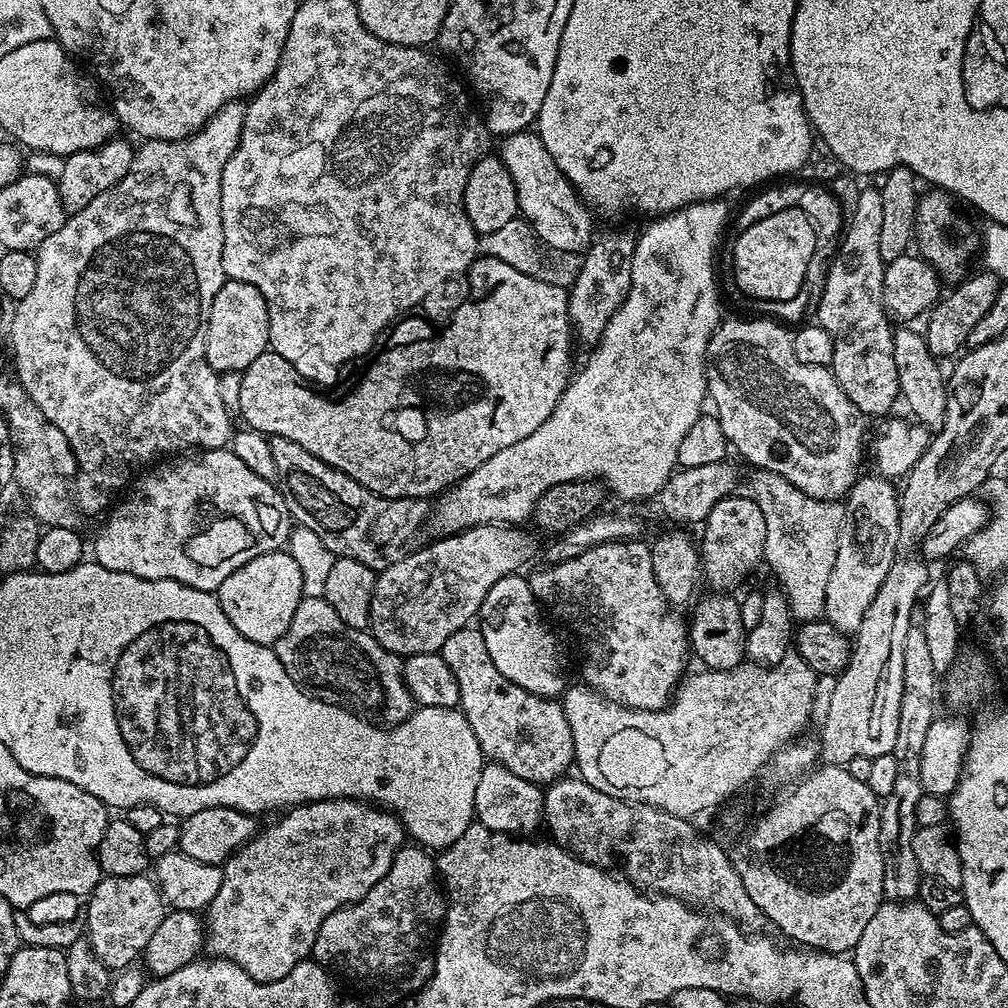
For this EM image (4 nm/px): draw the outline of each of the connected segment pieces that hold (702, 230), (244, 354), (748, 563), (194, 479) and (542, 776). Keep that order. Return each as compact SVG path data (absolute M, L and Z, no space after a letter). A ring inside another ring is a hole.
M717 198L715 200L701 200L698 204L687 204L684 208L680 208L676 212L669 212L666 216L655 217L655 219L651 221L652 225L650 225L644 233L642 231L639 233L636 242L636 249L632 255L632 281L630 282L630 290L626 294L626 298L622 302L622 306L614 314L614 318L610 318L610 322L606 326L606 330L602 334L599 344L595 345L595 347L591 349L592 357L585 362L584 369L582 369L577 376L575 373L575 375L569 379L568 386L564 389L564 393L561 394L560 401L554 406L554 410L550 414L550 418L546 418L546 422L542 422L542 426L538 426L538 430L534 430L534 434L530 434L530 438L522 438L522 442L518 442L514 446L506 446L506 450L498 450L498 454L494 454L494 458L486 458L486 462L482 462L482 466L478 466L478 470L474 470L471 472L471 474L469 474L469 476L462 478L457 484L452 485L451 488L447 489L446 494L441 495L439 499L435 501L437 504L434 504L434 507L431 509L430 524L432 520L433 526L440 531L437 533L455 534L457 532L464 532L466 529L473 528L479 524L503 524L505 526L519 525L519 520L527 521L529 517L531 517L532 510L535 508L538 498L540 495L542 495L542 493L544 493L546 490L550 490L554 486L565 484L571 480L594 480L597 482L602 482L605 489L607 489L611 495L613 492L613 494L616 495L620 500L637 500L637 502L643 502L647 500L649 496L654 495L654 493L656 493L658 490L662 490L664 483L666 483L670 477L672 477L673 472L677 471L678 465L676 459L678 458L678 445L682 443L682 438L686 438L687 432L690 431L690 426L694 426L694 422L698 422L698 418L705 411L704 400L706 404L706 397L708 396L708 377L706 375L708 343L712 341L712 335L715 334L716 329L719 328L722 323L722 315L720 316L720 296L718 293L716 293L716 268L714 265L712 265L712 259L714 259L716 256L716 247L719 246L720 235L722 235L724 232L724 223L726 223L727 220L729 223L730 220L730 212L728 216L728 208L726 205L724 205L724 203L725 201L723 199Z
M225 279L223 286L214 294L214 306L210 306L210 318L206 330L206 362L218 374L222 372L243 373L244 369L258 358L258 354L269 351L270 314L266 306L266 298L258 290L258 286L250 286L250 282L238 282Z
M733 494L722 498L710 510L708 519L703 521L704 546L702 544L702 576L708 579L709 589L732 590L747 578L748 572L756 568L756 563L764 560L764 539L766 538L766 518L762 518L762 510L747 494Z
M227 447L210 448L201 451L199 455L197 455L200 456L197 460L192 456L195 455L185 455L183 458L180 458L185 458L185 460L180 460L177 464L164 464L168 462L157 463L155 466L149 467L147 471L131 485L130 491L123 497L125 500L122 501L123 499L121 499L119 503L111 509L111 512L113 511L112 517L101 526L100 533L96 536L95 563L111 572L125 572L126 574L137 576L143 580L173 580L179 584L190 586L194 590L215 593L222 586L222 582L226 582L226 578L230 578L230 574L234 574L234 570L246 566L246 562L250 562L262 554L279 552L287 545L288 535L291 534L293 530L294 521L290 513L288 513L288 507L282 498L279 488L276 487L273 481L258 478L258 474L254 474L254 470L250 470L250 466L246 466L246 462L242 462L242 458L238 458L238 454L234 454Z
M469 626L462 630L454 630L446 642L442 642L439 650L440 657L454 670L454 678L458 682L460 703L466 722L470 722L470 730L474 730L476 747L481 753L488 755L487 759L494 764L506 766L510 774L518 774L518 778L526 778L531 784L547 786L553 780L561 779L564 772L574 764L576 751L572 741L570 722L564 713L564 705L559 699L547 696L536 696L530 690L522 690L513 680L508 680L494 666L490 658L490 650L486 650L486 638L482 638L479 627Z

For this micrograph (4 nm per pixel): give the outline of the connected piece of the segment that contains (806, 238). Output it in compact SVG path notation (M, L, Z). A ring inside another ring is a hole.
M799 206L782 210L782 214L765 218L763 222L743 229L739 235L732 248L732 268L736 271L737 286L746 295L753 296L756 300L764 300L763 302L783 302L794 298L794 294L798 294L798 290L804 287L804 282L808 279L810 258L816 256L816 231L804 211Z

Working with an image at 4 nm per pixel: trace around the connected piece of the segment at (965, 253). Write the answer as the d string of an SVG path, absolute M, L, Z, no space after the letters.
M928 190L919 197L916 208L914 248L920 257L934 269L941 281L959 282L969 275L972 259L977 259L982 236L956 209L957 201L943 190Z

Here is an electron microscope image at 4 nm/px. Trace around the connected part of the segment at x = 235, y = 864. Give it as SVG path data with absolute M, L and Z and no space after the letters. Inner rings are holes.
M314 800L311 804L292 806L283 813L281 820L273 822L269 828L261 827L252 839L248 840L224 861L224 877L222 886L218 886L218 894L214 894L214 902L210 902L206 909L206 948L213 957L229 960L238 965L246 974L250 974L261 982L266 980L281 980L294 966L312 956L312 947L316 944L318 930L322 930L322 922L330 918L339 908L350 904L357 904L375 884L390 870L396 853L406 844L404 825L393 813L363 800Z

